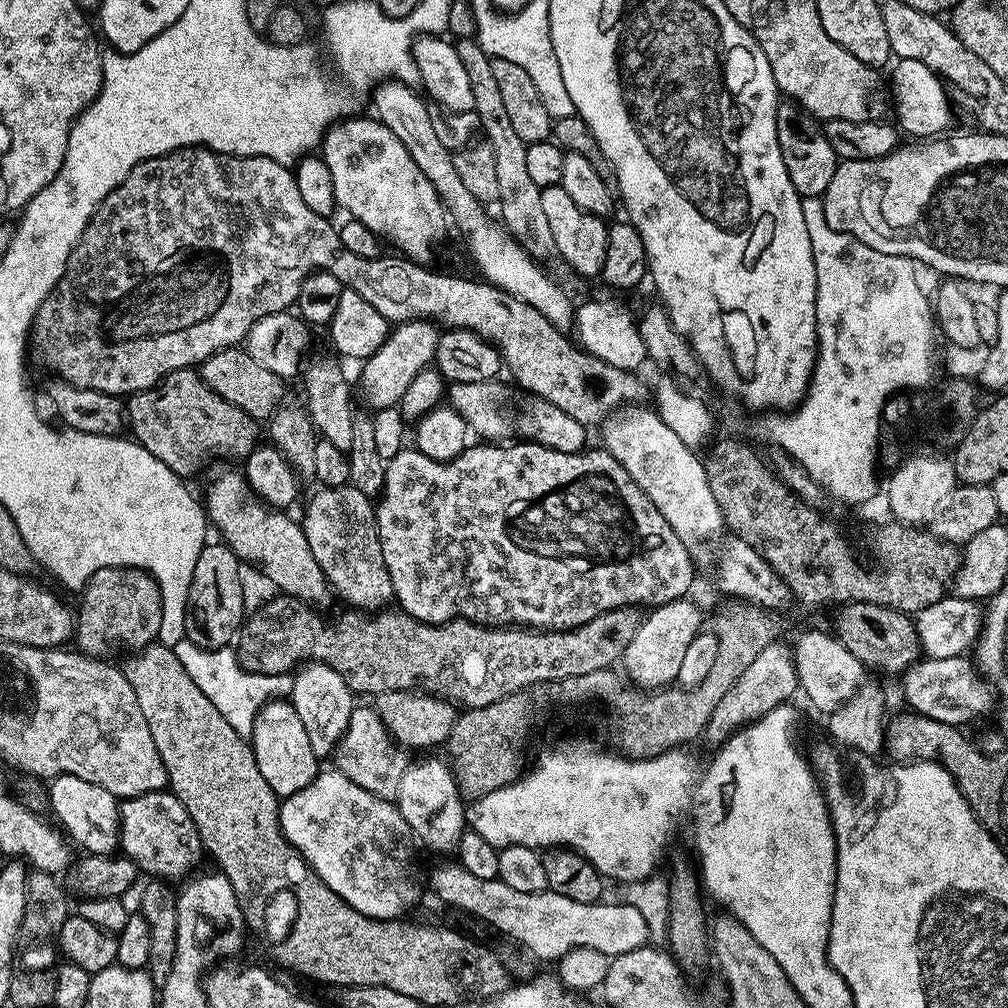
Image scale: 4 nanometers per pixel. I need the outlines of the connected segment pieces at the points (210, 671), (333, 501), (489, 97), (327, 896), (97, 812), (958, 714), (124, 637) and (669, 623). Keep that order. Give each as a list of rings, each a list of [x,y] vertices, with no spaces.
[[[185,638],[175,641],[172,649],[178,662],[181,662],[183,669],[186,670],[186,674],[196,683],[198,690],[210,699],[214,708],[239,736],[251,737],[256,713],[268,700],[286,698],[292,693],[294,678],[291,675],[280,673],[264,676],[246,671],[238,662],[236,653],[231,647],[202,648]]]
[[[345,486],[342,488],[321,487],[312,496],[308,509],[304,512],[302,527],[306,534],[306,542],[310,546],[310,554],[314,554],[314,562],[324,572],[324,579],[333,589],[340,591],[340,596],[353,609],[363,610],[366,613],[375,613],[387,609],[393,603],[392,583],[390,574],[386,570],[386,562],[382,558],[380,535],[376,529],[376,509],[369,496],[359,489]]]
[[[475,38],[456,40],[455,46],[462,67],[466,69],[466,78],[470,78],[470,91],[474,94],[474,111],[480,119],[480,128],[485,132],[484,136],[493,148],[497,197],[500,202],[499,219],[507,228],[508,235],[513,236],[529,256],[545,265],[555,262],[558,246],[554,246],[550,222],[546,222],[546,214],[542,211],[541,188],[534,186],[534,181],[530,179],[530,173],[526,170],[528,145],[522,138],[518,138],[514,125],[506,115],[506,106],[502,103],[502,90],[498,90],[498,82],[494,78],[493,57],[484,51]]]
[[[311,870],[300,876],[304,886],[298,889],[302,900],[298,903],[294,927],[285,938],[286,944],[276,952],[280,954],[277,965],[293,970],[312,980],[335,986],[384,986],[392,984],[390,990],[400,988],[398,994],[412,992],[410,998],[424,1006],[427,1000],[452,1000],[456,1005],[467,1001],[464,992],[488,992],[488,988],[500,988],[500,968],[505,964],[484,944],[475,944],[468,936],[452,928],[435,928],[432,924],[411,924],[408,918],[375,920],[349,908]]]
[[[57,776],[50,786],[52,808],[60,819],[59,827],[70,837],[71,843],[81,844],[85,848],[84,852],[88,854],[115,853],[120,843],[118,797],[110,794],[108,790],[102,790],[102,786],[94,786],[92,782],[86,782],[77,776]]]
[[[965,655],[932,659],[922,658],[912,664],[901,677],[902,690],[909,707],[935,721],[956,727],[984,715],[997,703],[995,687],[980,674],[975,663]]]
[[[103,568],[98,570],[91,578],[89,578],[88,583],[84,585],[82,589],[82,595],[84,597],[80,600],[80,616],[78,612],[78,623],[75,625],[74,632],[78,637],[80,636],[79,647],[83,649],[85,653],[88,654],[104,654],[107,648],[112,648],[115,644],[125,644],[126,647],[132,648],[128,650],[139,650],[147,647],[149,644],[153,643],[159,637],[160,627],[162,626],[162,598],[160,597],[160,585],[157,584],[156,579],[152,577],[149,572],[145,572],[142,568]]]
[[[692,598],[672,600],[669,604],[658,604],[643,617],[634,638],[626,646],[622,657],[622,668],[627,677],[643,690],[667,688],[673,683],[688,655],[693,651],[692,643],[700,632],[700,608]]]

